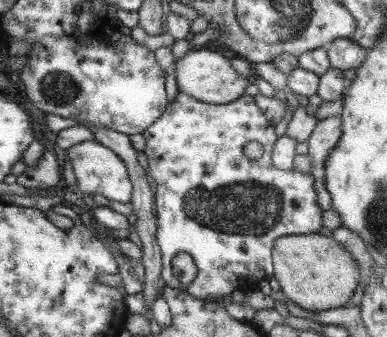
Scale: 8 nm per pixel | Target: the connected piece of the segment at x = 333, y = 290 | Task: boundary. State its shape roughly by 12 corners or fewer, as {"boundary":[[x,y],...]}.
{"boundary":[[318,233],[273,241],[279,291],[306,311],[344,306],[357,259]]}

